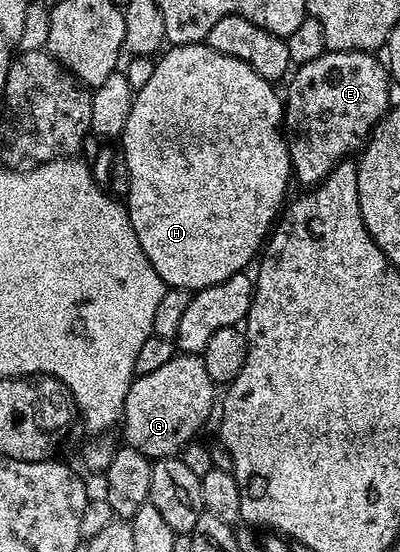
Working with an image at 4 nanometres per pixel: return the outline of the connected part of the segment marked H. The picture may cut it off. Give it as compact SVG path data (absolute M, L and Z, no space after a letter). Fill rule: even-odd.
M204 44L166 49L156 59L156 63L155 72L151 72L151 80L147 80L147 84L143 84L143 88L133 95L131 116L127 116L127 128L123 128L119 139L121 150L125 153L123 161L129 178L127 209L131 228L135 228L139 244L143 244L143 252L147 260L151 260L155 272L159 272L166 287L196 292L203 288L211 288L231 276L242 273L246 269L245 265L258 257L286 205L285 193L289 190L289 182L291 183L291 163L289 144L283 133L283 98L280 93L276 94L273 91L274 83L259 76L255 68L251 68L243 60L235 60L223 52L215 52Z

